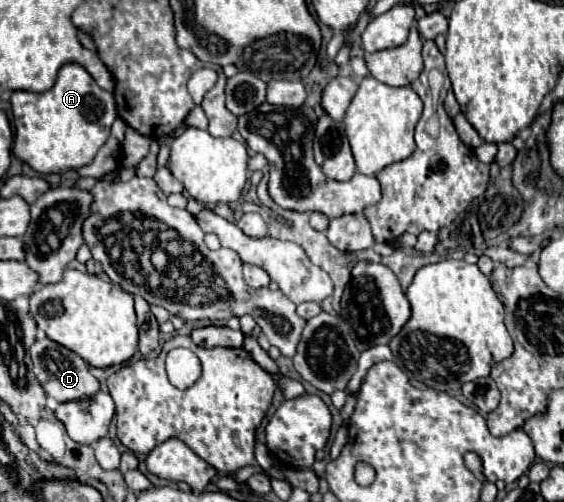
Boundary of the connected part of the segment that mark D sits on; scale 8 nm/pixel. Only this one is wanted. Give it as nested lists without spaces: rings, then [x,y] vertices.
[[[48,337],[36,341],[30,349],[30,355],[32,355],[32,363],[34,363],[34,373],[36,373],[38,381],[42,383],[42,387],[46,389],[48,397],[54,397],[56,401],[62,401],[62,403],[84,401],[84,399],[94,397],[100,391],[100,383],[90,373],[90,365],[80,355],[76,355],[74,351],[58,345],[56,341],[52,341]]]

